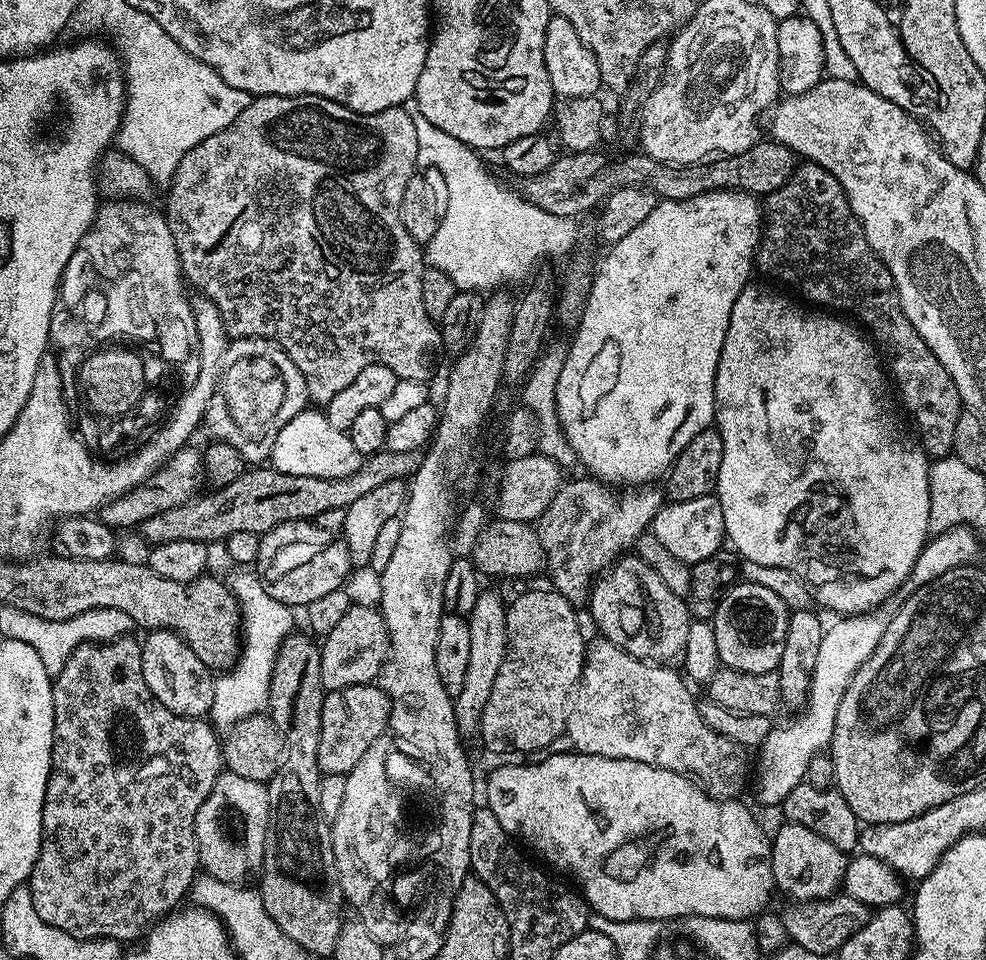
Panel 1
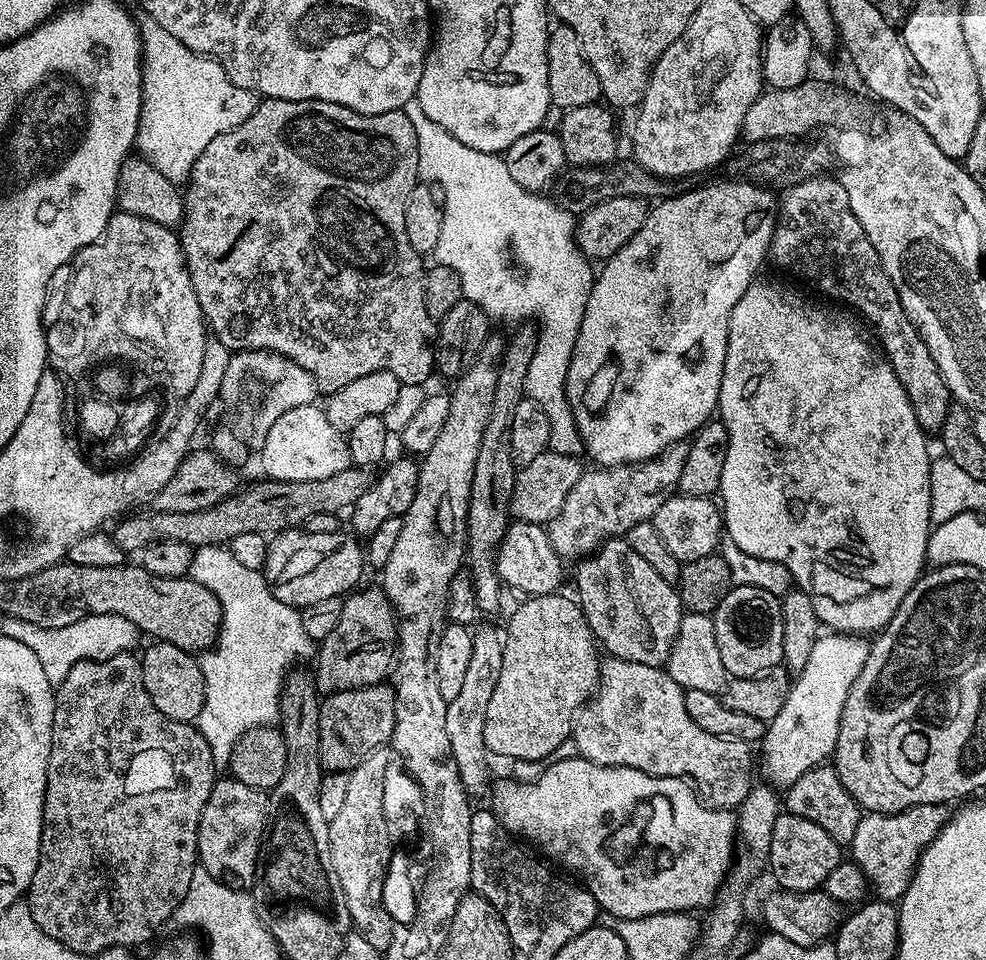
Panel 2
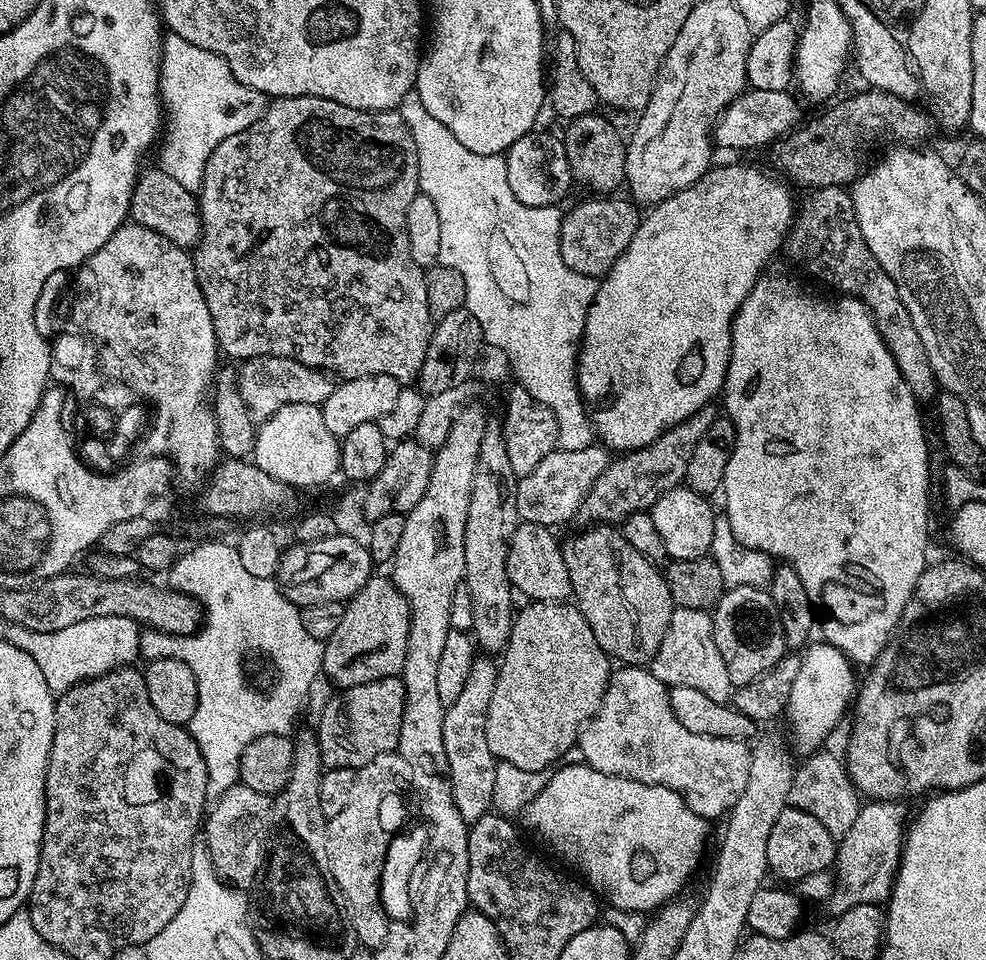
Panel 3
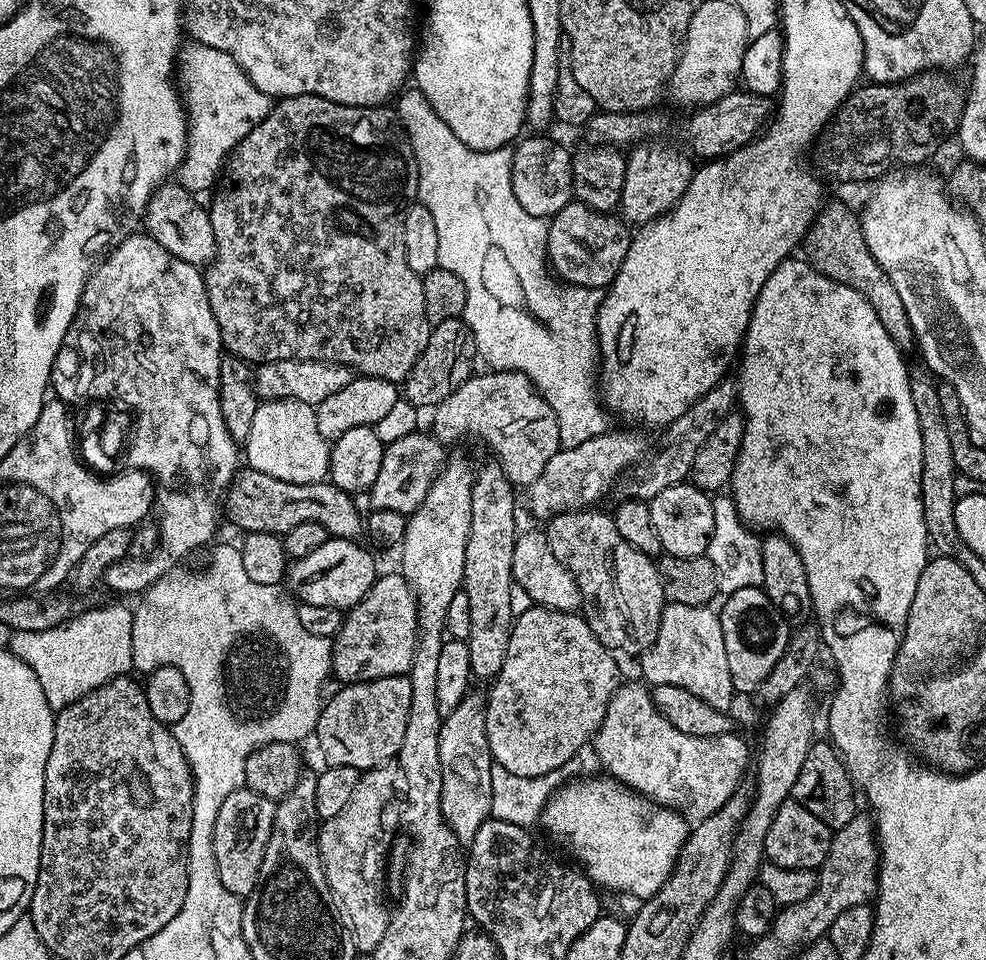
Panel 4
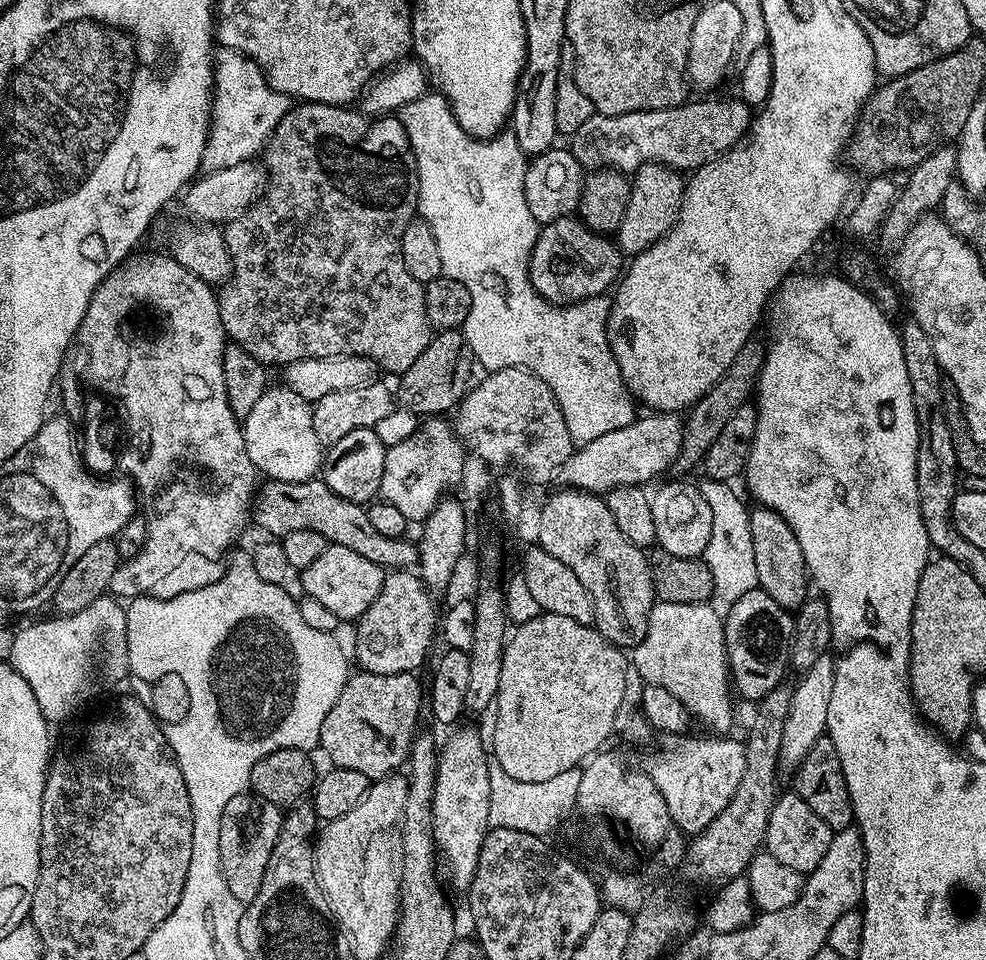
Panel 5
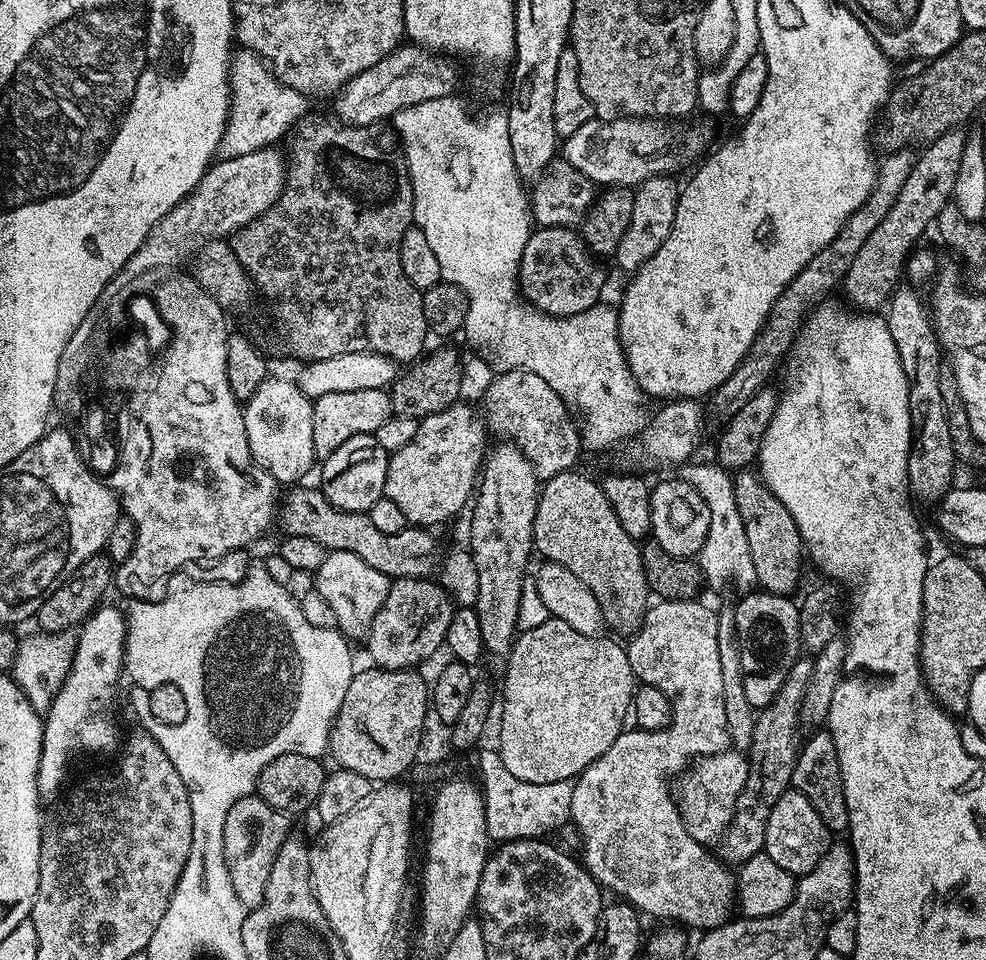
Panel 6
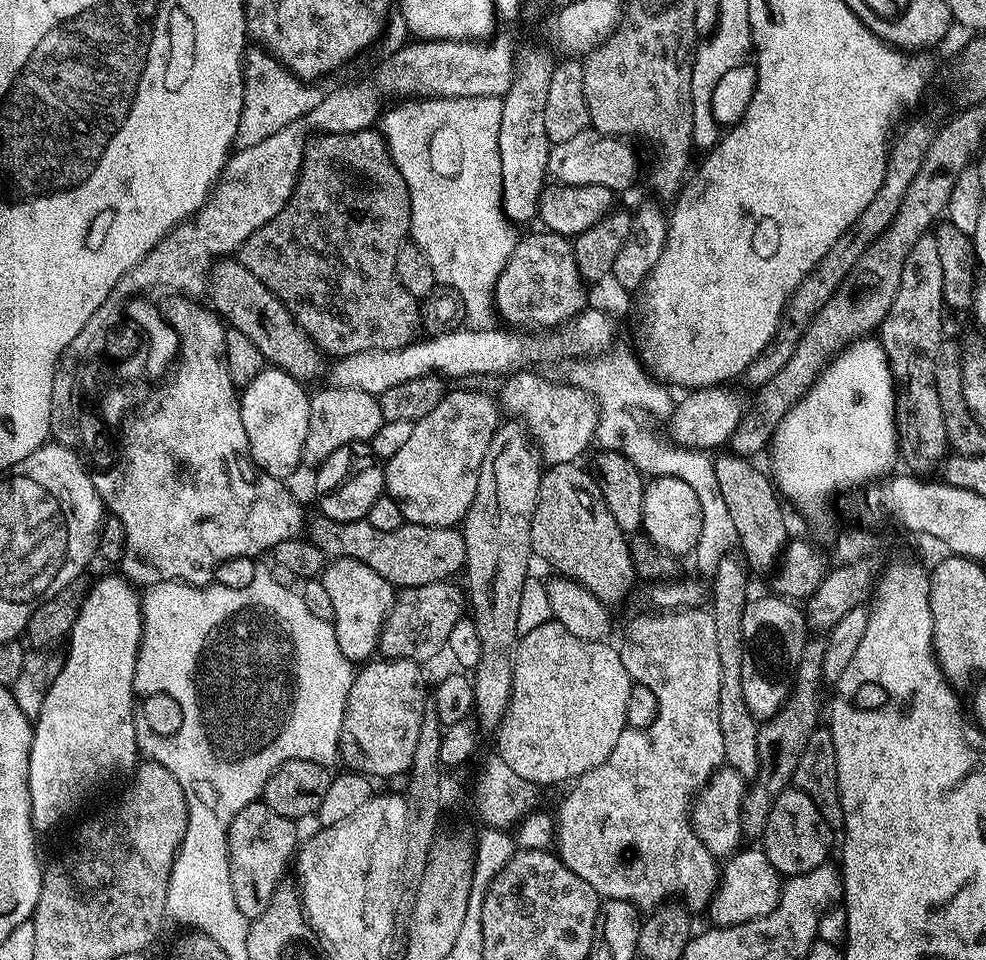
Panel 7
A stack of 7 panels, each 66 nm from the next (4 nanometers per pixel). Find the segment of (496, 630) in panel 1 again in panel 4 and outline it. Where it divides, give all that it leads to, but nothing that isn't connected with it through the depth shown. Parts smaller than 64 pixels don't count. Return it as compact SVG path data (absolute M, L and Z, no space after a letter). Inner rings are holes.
M469 691L468 697L440 721L438 758L442 766L442 814L461 845L472 843L478 826L491 817L492 751L486 738L488 698L483 691Z

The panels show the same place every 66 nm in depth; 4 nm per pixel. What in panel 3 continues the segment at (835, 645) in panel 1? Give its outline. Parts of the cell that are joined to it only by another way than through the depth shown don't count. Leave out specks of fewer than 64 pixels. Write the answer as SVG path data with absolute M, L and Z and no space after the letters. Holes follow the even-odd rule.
M809 643L803 649L786 711L786 719L792 723L791 747L796 752L800 751L800 754L811 754L823 745L820 743L831 734L832 728L839 726L844 711L847 708L849 711L858 686L857 669L848 656L842 654L842 650L838 650L833 644L816 643Z

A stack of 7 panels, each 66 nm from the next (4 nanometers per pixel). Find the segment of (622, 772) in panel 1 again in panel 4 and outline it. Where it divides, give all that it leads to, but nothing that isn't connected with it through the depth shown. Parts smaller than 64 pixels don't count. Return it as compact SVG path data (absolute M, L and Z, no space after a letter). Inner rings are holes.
M577 778L557 788L545 804L539 823L569 852L577 856L584 865L586 873L593 885L601 889L613 888L616 892L625 892L628 896L647 898L654 895L670 878L676 860L680 856L684 843L688 840L689 821L672 808L663 807L647 796L625 787L618 780L586 780Z

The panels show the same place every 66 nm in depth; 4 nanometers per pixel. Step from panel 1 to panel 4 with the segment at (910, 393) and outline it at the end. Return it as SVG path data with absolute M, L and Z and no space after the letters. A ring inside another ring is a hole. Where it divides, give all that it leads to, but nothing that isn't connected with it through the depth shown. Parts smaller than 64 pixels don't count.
M825 203L816 221L808 228L808 234L802 241L802 252L809 264L819 270L823 276L834 282L842 282L842 286L850 286L874 306L874 314L878 314L878 322L886 326L886 334L894 338L900 351L908 354L916 344L916 335L910 326L910 314L906 314L906 306L902 303L898 290L894 290L894 282L878 266L874 254L866 246L864 231L860 228L859 215L851 212L844 204Z

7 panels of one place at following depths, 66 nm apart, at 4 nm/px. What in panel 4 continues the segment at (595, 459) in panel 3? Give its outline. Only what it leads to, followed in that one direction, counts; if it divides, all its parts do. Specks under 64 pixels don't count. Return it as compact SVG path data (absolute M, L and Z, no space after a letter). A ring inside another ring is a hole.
M609 430L598 438L590 438L590 442L582 442L582 446L577 448L561 448L554 454L554 458L550 458L550 462L546 462L542 474L538 474L538 478L527 485L529 510L541 522L547 522L563 512L574 512L595 505L595 500L612 483L613 487L629 469L645 459L649 451L648 444L640 433L643 431L628 431L632 432Z

